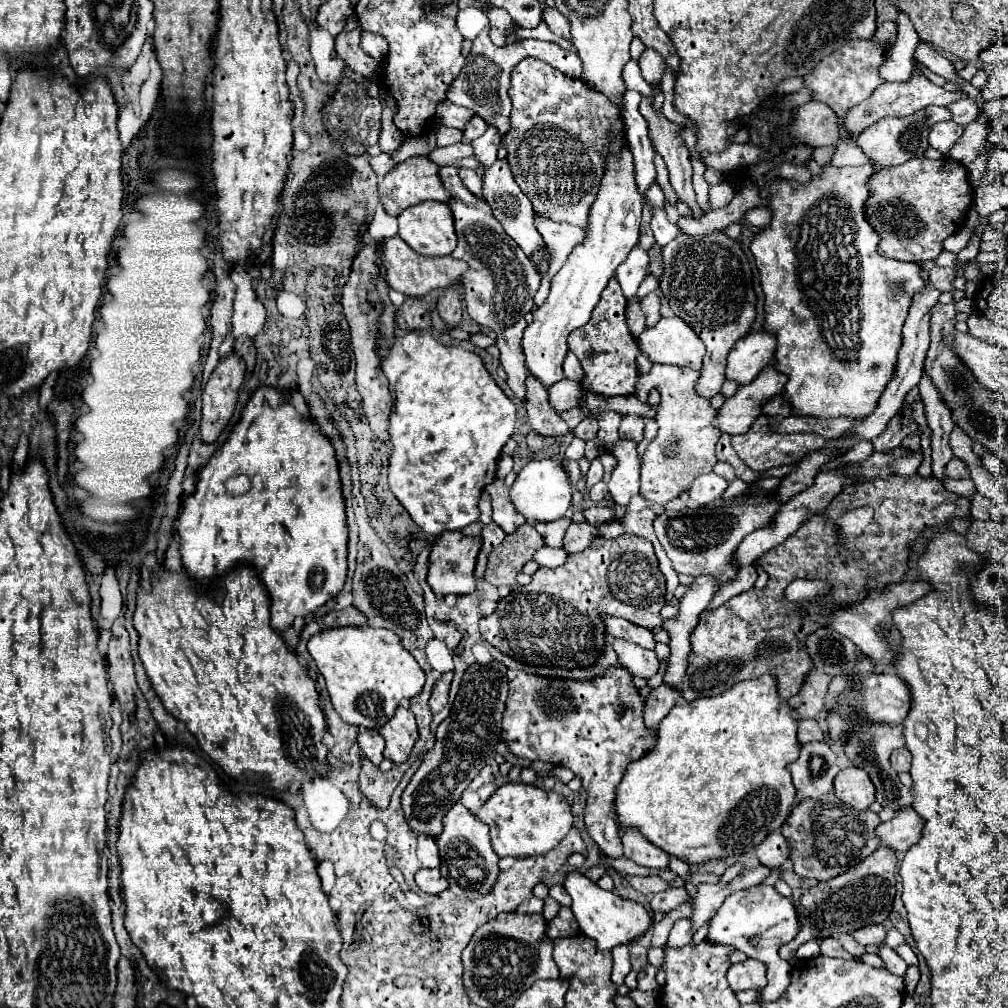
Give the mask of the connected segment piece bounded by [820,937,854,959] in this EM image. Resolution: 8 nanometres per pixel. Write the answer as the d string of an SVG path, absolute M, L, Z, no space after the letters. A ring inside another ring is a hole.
M832 937L832 939L824 939L822 943L820 943L820 949L822 949L822 953L824 955L828 955L828 957L842 957L842 959L854 959L842 945L840 945L840 941L836 939L836 937Z

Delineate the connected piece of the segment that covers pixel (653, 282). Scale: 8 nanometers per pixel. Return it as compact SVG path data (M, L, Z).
M648 275L644 281L642 281L642 285L640 285L640 289L638 289L638 293L636 293L636 297L642 301L650 291L654 291L658 287L658 279L656 277L652 277L652 275Z

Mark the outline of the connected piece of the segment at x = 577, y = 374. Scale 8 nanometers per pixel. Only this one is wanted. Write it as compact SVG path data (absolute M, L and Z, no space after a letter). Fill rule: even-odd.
M568 353L566 355L566 359L564 359L564 375L568 377L568 379L572 379L572 381L576 381L576 383L580 383L582 381L582 367L580 367L580 361L576 359L576 355L574 353Z

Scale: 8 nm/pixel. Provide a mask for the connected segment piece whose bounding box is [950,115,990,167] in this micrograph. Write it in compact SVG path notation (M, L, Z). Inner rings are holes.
M978 117L974 123L970 123L968 127L964 127L964 135L960 139L960 143L952 149L950 157L960 161L964 167L976 159L978 151L982 149L982 145L986 143L986 137L988 137L988 121L986 117Z

